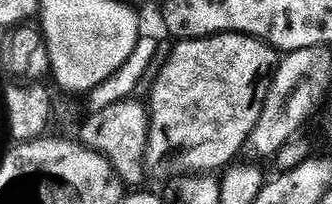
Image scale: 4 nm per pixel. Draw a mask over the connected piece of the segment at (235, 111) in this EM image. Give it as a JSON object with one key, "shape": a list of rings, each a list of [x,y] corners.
{"shape":[[[235,33],[179,40],[174,45],[176,46],[172,48],[163,71],[156,76],[155,87],[151,90],[151,136],[146,161],[163,162],[164,172],[173,174],[172,176],[179,176],[184,172],[222,171],[231,166],[248,145],[248,138],[265,108],[281,54],[262,38]]]}

